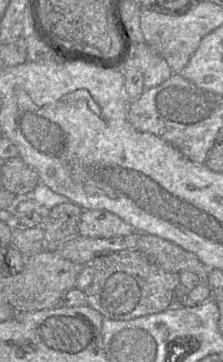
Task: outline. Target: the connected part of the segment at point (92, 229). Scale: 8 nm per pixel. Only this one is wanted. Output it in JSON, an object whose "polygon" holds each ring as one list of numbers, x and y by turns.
{"polygon":[[83,210,78,224,78,235,87,238,126,236,134,228,119,216,106,210]]}

